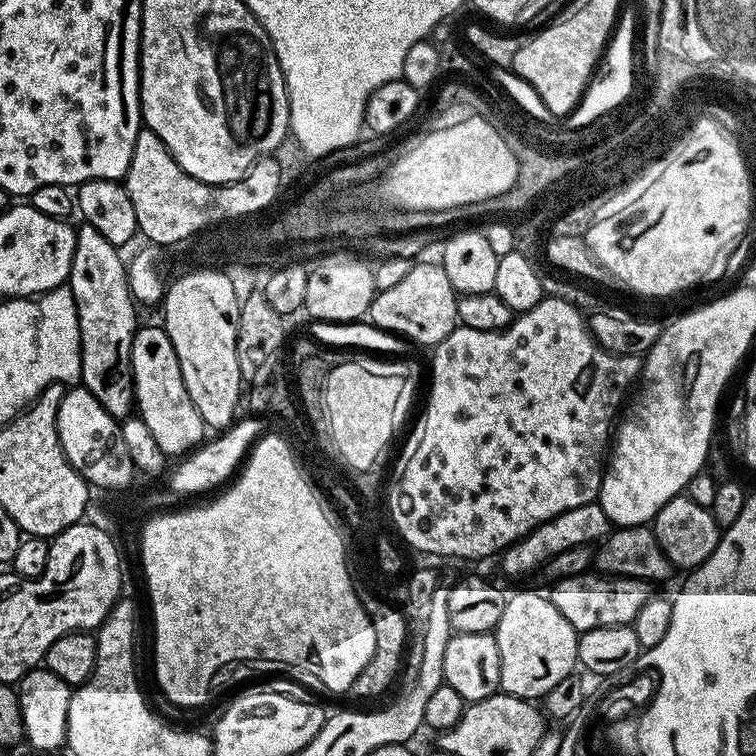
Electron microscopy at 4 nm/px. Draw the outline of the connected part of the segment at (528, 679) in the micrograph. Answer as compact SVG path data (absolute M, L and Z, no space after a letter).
M512 592L508 597L508 605L502 614L502 622L498 622L495 630L500 655L500 691L509 692L523 700L539 701L562 678L573 675L577 671L576 642L578 634L562 614L552 605L547 595L539 596L536 592Z

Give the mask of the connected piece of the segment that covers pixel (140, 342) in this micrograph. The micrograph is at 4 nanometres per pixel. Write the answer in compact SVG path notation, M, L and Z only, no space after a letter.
M137 327L132 347L132 387L136 389L135 411L150 426L154 442L162 446L165 457L183 457L205 443L206 425L198 406L190 402L190 394L182 382L182 370L178 366L178 354L165 334L163 327Z

